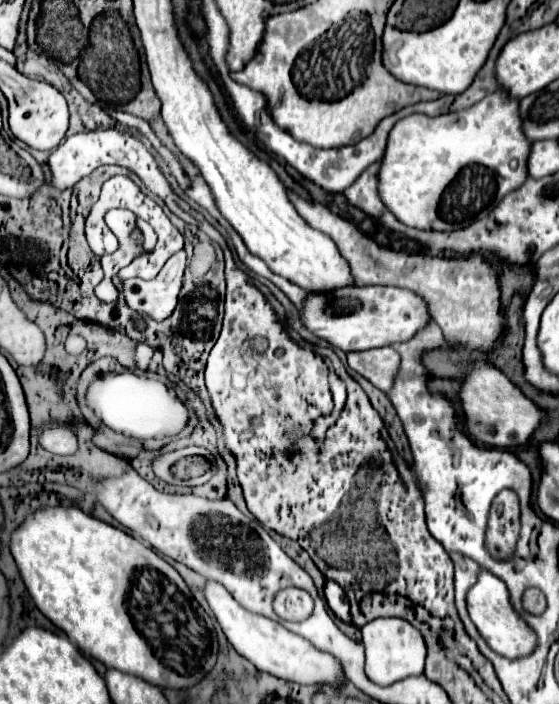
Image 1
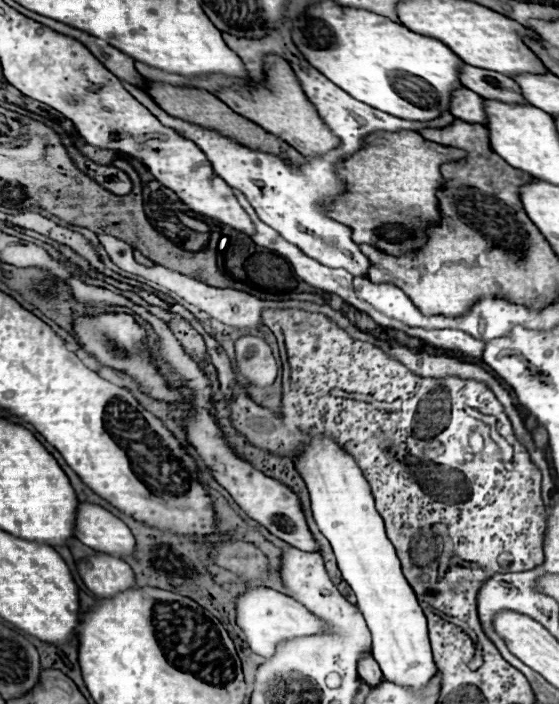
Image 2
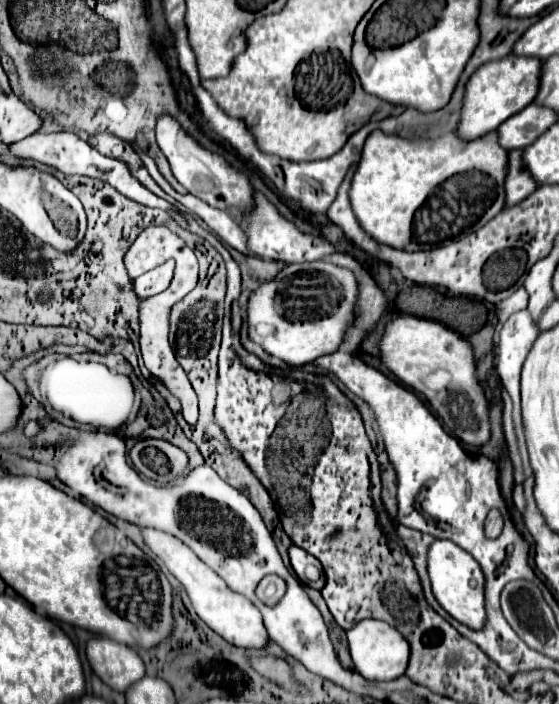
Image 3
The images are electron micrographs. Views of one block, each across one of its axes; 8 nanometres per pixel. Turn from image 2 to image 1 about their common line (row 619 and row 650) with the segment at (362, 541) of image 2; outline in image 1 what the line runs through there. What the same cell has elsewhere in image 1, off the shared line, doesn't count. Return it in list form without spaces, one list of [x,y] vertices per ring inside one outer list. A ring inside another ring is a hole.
[[[376,618],[360,628],[362,644],[366,648],[366,676],[378,686],[388,686],[408,676],[424,672],[426,644],[422,634],[402,618]]]

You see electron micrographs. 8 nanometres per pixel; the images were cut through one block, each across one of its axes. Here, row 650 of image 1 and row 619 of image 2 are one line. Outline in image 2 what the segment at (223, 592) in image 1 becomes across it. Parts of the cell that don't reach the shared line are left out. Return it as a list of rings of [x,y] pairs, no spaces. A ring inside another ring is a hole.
[[[262,586],[248,590],[238,598],[236,622],[244,630],[250,648],[266,658],[274,656],[278,644],[282,644],[284,640],[296,640],[298,636],[316,636],[326,630],[324,620],[308,612],[308,608],[304,608],[300,602],[272,588],[262,588]]]

